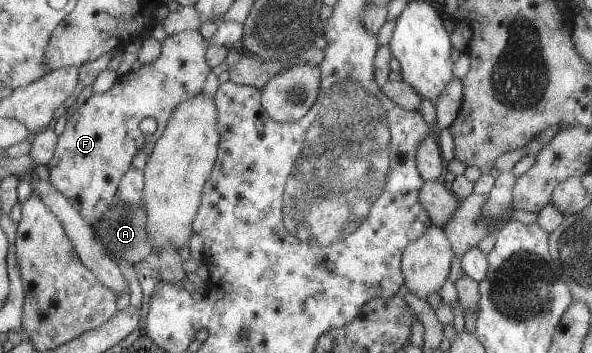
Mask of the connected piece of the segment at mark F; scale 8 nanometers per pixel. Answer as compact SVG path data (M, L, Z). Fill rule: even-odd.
M199 30L182 31L177 35L168 35L161 42L160 56L140 70L130 70L118 76L115 84L102 94L94 94L78 108L74 115L67 120L63 133L58 137L53 157L48 162L49 182L68 198L70 204L80 213L80 216L93 227L101 224L105 215L116 202L118 182L132 164L132 158L138 150L144 148L147 142L155 143L163 135L171 116L176 112L179 104L193 96L200 95L211 74L211 67L207 63L206 40ZM152 116L157 122L157 129L153 135L144 135L140 131L140 122Z

